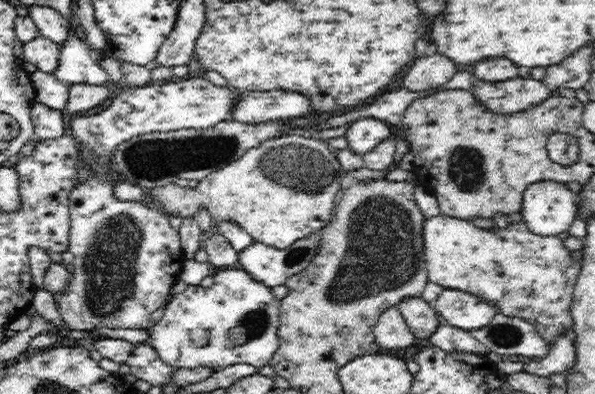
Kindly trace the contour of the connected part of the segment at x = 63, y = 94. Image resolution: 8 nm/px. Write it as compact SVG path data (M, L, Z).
M36 70L31 73L31 83L35 90L35 100L43 103L49 109L63 111L69 102L69 84L59 82L55 74Z

